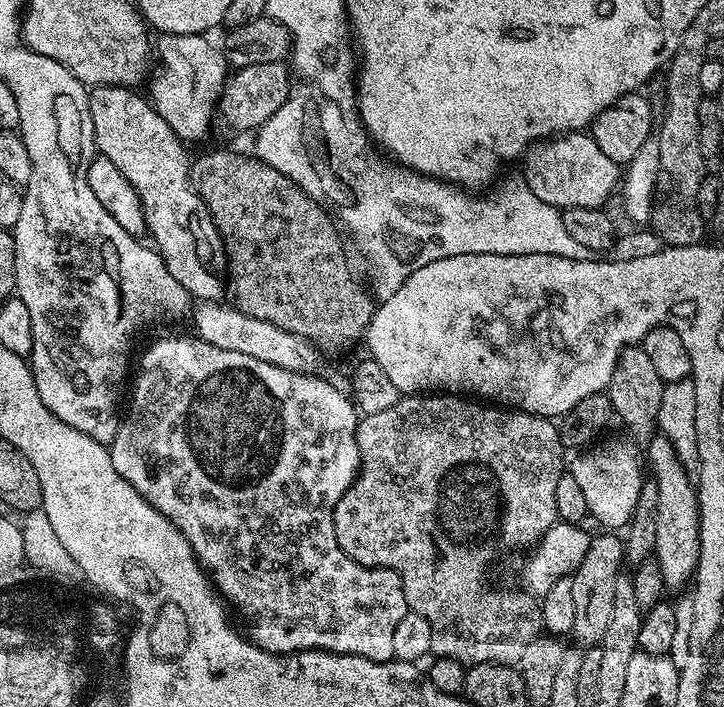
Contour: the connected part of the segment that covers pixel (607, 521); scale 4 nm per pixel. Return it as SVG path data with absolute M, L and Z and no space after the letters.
M601 439L587 450L581 451L581 456L570 464L570 475L576 479L578 487L583 491L589 517L593 521L596 519L604 530L620 530L627 525L634 514L639 492L646 481L645 473L640 473L640 460L636 457L633 441L625 439Z

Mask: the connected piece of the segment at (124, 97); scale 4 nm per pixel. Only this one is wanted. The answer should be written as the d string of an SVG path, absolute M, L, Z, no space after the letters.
M102 84L93 87L88 93L88 101L90 102L90 122L94 122L94 134L96 135L96 146L99 155L110 158L110 162L114 162L114 166L118 166L118 170L122 170L122 178L126 178L126 182L130 182L130 186L134 186L134 190L138 190L140 201L142 202L142 210L144 211L144 223L146 225L147 235L152 235L151 243L157 252L166 262L166 270L170 270L170 274L174 274L174 279L188 291L189 296L197 301L223 301L226 296L226 257L224 255L224 243L216 229L216 223L210 218L208 207L204 204L204 199L192 187L190 179L190 155L186 149L185 141L176 135L176 131L166 122L166 118L162 118L162 114L158 114L158 110L152 105L151 99L142 97L128 86L118 84Z

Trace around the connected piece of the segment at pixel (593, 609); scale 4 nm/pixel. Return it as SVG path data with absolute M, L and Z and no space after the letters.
M616 534L600 535L604 536L592 536L586 558L582 558L582 562L571 575L574 586L574 626L570 636L580 646L598 646L602 643L610 614L613 613L614 584L622 573L620 564L625 563L623 539Z

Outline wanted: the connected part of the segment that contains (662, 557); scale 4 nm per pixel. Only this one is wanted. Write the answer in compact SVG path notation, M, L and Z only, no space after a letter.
M656 434L646 444L648 460L652 463L651 479L658 488L658 530L654 558L660 567L665 589L680 588L696 574L700 557L700 501L698 488L690 477L689 469L674 454L664 435Z

